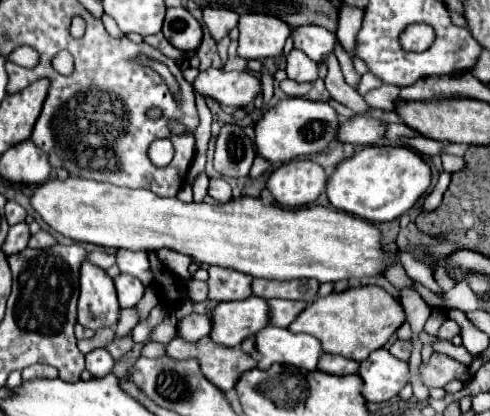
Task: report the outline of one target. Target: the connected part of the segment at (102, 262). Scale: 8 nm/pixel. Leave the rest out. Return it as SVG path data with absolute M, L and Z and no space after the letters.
M91 252L89 254L89 260L101 268L111 268L115 262L117 262L117 256L115 254L107 254L107 252Z

